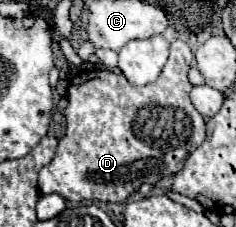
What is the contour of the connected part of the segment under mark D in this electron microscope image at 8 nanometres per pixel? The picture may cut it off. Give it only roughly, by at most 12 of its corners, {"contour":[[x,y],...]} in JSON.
{"contour":[[193,52],[73,78],[41,194],[125,202],[205,140]]}

